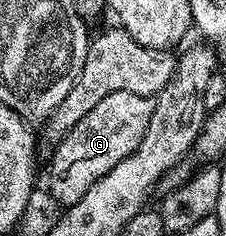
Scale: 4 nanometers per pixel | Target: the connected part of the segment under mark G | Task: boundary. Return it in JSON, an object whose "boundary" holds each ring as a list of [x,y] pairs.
{"boundary":[[[120,90],[116,94],[108,94],[53,149],[54,157],[50,160],[50,184],[48,191],[59,204],[69,206],[80,202],[84,194],[97,180],[104,178],[112,166],[124,162],[140,146],[144,134],[148,130],[149,119],[155,101],[148,96],[128,94],[128,90]]]}

